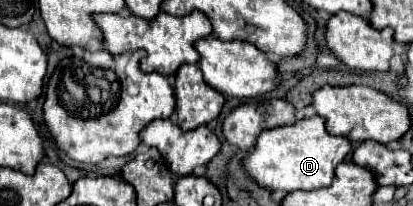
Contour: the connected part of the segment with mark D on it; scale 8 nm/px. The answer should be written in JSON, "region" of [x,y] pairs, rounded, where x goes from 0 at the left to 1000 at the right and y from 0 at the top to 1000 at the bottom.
{"region":[[[780,563],[736,573],[707,612],[673,612],[639,631],[625,660],[620,718],[591,777],[591,816],[605,854],[654,922],[765,922],[804,893],[809,825],[852,748],[852,689],[833,660],[804,660],[789,641],[789,583]]]}

